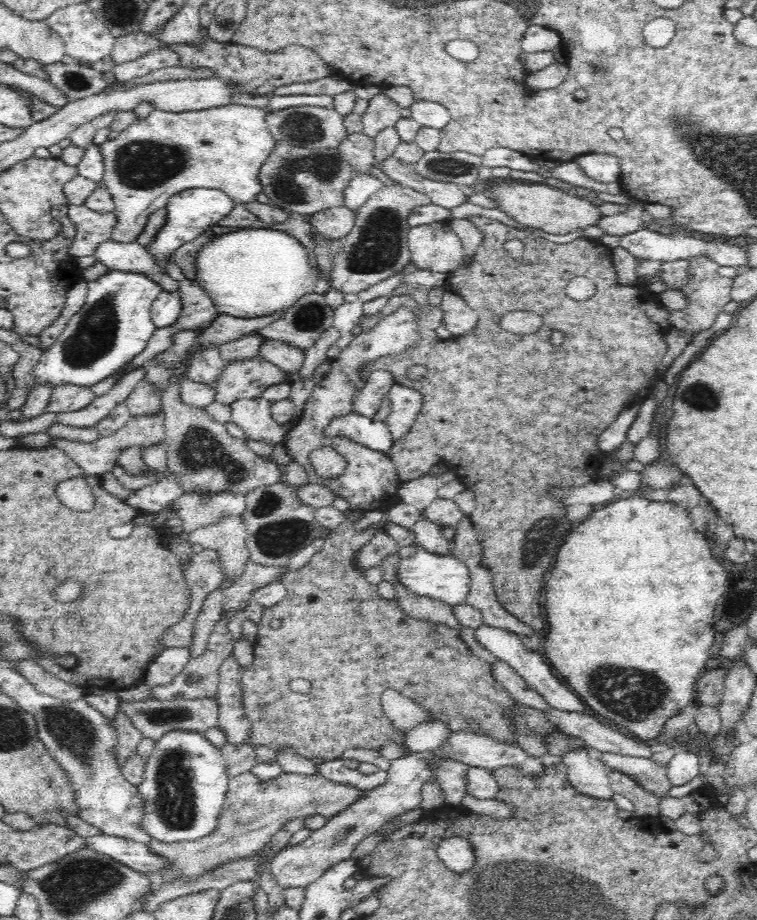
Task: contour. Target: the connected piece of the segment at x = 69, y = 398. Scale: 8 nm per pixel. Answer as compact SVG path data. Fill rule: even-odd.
M60 384L52 391L47 412L76 412L91 404L95 395L92 390L74 386L73 384Z

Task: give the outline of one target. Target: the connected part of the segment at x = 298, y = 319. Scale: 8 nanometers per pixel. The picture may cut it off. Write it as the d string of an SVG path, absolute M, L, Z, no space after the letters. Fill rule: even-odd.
M309 293L288 307L283 317L262 328L258 334L264 339L297 346L306 353L322 333L333 326L334 313L322 294Z

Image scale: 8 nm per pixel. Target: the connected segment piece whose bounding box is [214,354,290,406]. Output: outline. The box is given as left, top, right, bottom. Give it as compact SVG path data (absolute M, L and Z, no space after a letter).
M259 354L254 358L240 358L225 364L214 386L215 401L231 406L243 399L263 397L270 386L286 382L290 382L288 374Z

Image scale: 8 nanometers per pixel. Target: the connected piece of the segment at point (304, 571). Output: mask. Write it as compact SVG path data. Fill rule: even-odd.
M350 509L346 520L341 522L334 530L325 532L325 542L322 548L308 562L298 570L286 571L283 574L281 583L287 588L287 594L274 606L264 607L261 622L258 622L258 638L257 644L254 646L254 660L252 663L242 664L242 703L246 709L248 719L252 721L252 737L245 744L251 748L258 746L268 746L275 752L282 748L292 748L296 754L304 756L315 761L330 761L334 758L342 757L342 754L348 748L360 748L369 750L380 750L392 742L397 742L402 746L407 746L406 735L400 734L399 730L390 722L390 719L385 715L381 705L381 696L384 690L392 688L402 693L414 702L422 705L428 710L428 720L426 721L442 721L448 724L452 732L466 731L471 734L484 734L489 738L494 738L498 742L509 742L514 744L513 724L509 718L511 706L517 702L511 697L511 694L502 686L492 674L491 664L484 659L478 658L469 648L461 641L459 631L453 628L448 628L443 624L435 624L427 620L412 618L408 616L398 604L396 598L392 600L384 600L378 594L377 585L370 584L363 575L366 570L360 570L360 567L355 563L355 552L360 550L366 543L372 540L372 536L380 529L377 525L368 526L363 532L357 532L354 524L364 516L364 511ZM297 678L304 678L311 684L311 689L308 693L297 693L290 689L290 682Z

